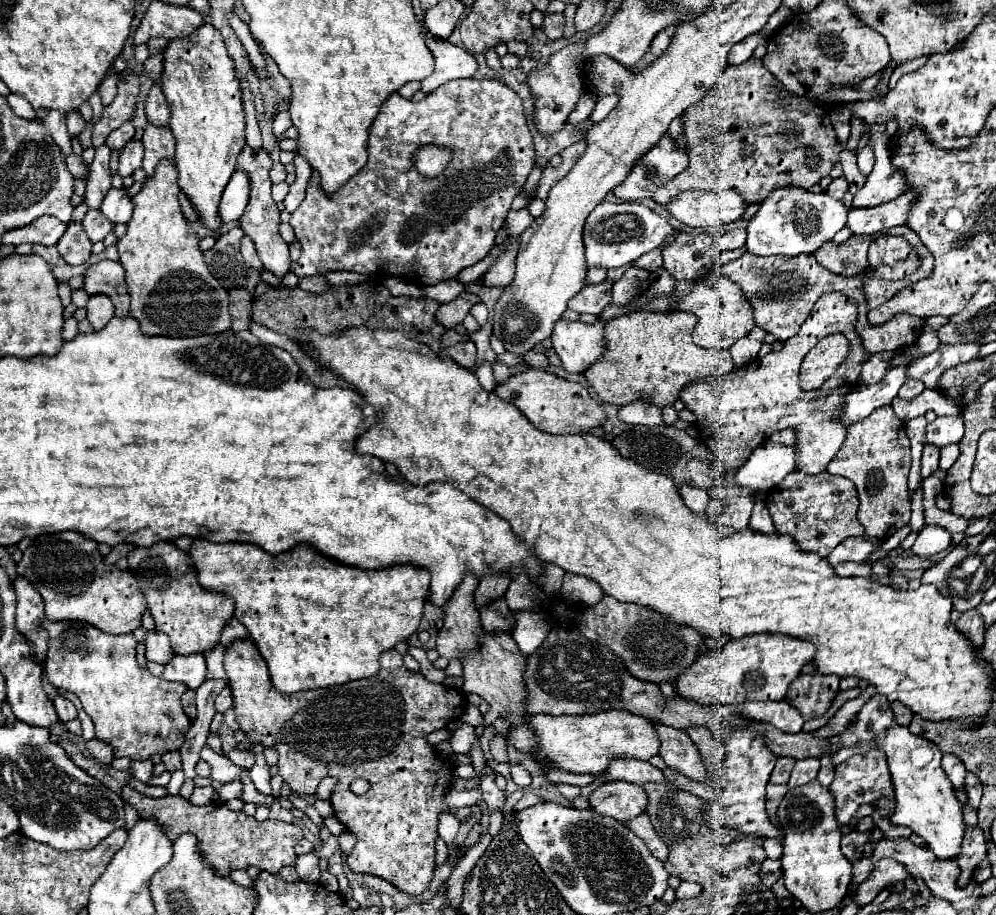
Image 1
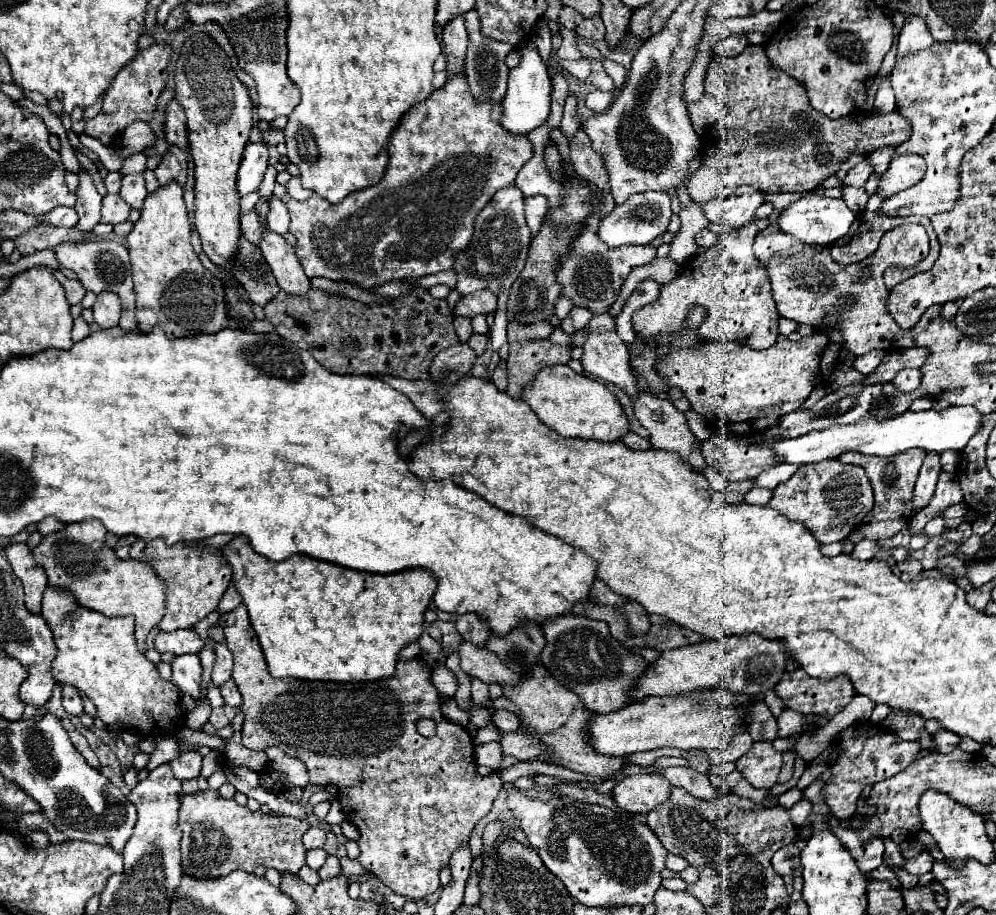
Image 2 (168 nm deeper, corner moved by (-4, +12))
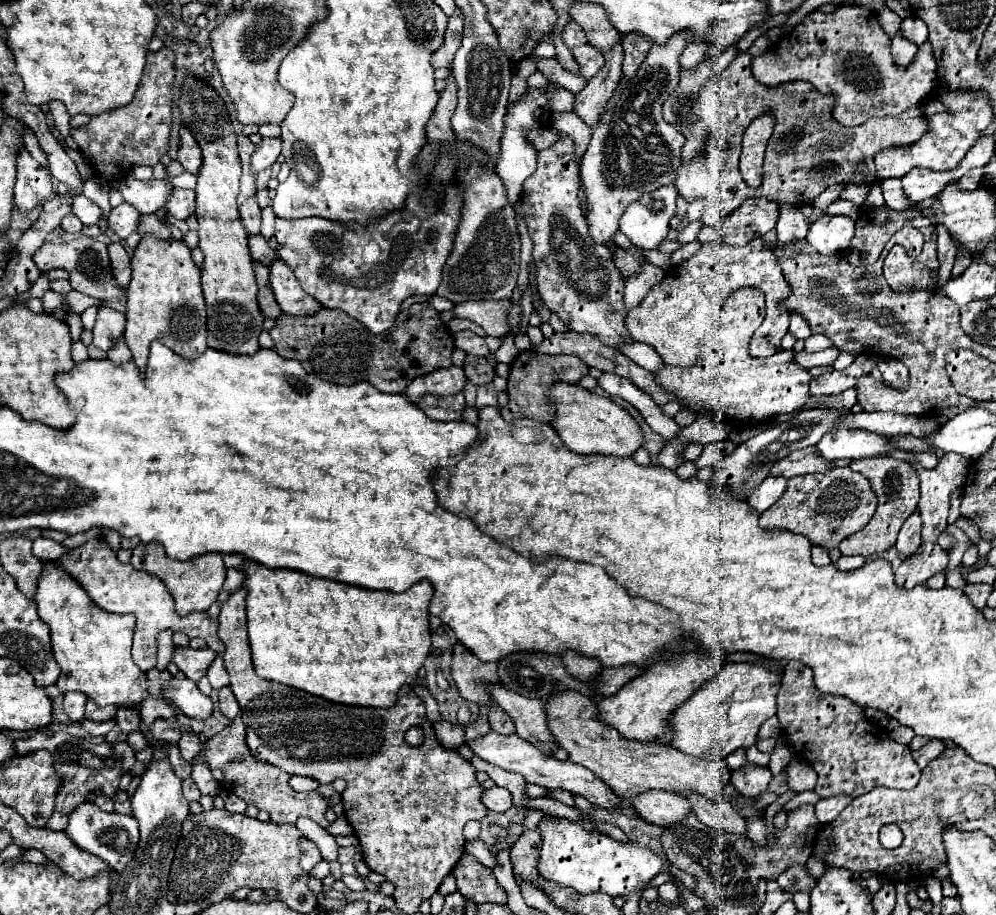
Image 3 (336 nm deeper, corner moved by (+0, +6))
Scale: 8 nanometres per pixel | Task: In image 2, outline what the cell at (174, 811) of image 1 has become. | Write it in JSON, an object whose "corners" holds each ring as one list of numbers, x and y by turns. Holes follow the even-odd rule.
{"corners":[[216,790,180,796,180,828,182,868,198,878,218,878,232,870,252,872,260,864,298,874,305,865,307,850,302,837,310,828,306,819,250,812,234,800,222,798]]}

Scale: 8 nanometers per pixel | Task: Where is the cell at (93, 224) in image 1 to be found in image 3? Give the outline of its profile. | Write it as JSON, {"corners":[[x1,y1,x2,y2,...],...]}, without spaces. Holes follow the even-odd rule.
{"corners":[[124,202,116,208,112,208,108,226,118,234,118,238,126,240,132,232,138,230,138,222,140,222,140,212,132,204]]}

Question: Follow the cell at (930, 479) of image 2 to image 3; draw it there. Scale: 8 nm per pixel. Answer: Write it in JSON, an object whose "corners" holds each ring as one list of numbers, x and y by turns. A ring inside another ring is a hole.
{"corners":[[914,512,902,526,900,534,898,534,898,542,896,542,896,548,902,556,912,556,918,546,920,546,920,526,922,526,922,520,918,518,918,512]]}

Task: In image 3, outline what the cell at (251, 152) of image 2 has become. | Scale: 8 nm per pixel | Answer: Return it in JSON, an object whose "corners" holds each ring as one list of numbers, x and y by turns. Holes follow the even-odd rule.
{"corners":[[280,136,278,138,264,138,252,154,252,166,250,166,252,172,262,172,262,170,270,168,278,160,280,152,282,152,282,138]]}

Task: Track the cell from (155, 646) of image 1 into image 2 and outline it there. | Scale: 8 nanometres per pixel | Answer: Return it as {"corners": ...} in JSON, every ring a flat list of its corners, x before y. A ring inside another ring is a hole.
{"corners":[[178,630,172,634,158,632,154,640,154,650,162,652,172,652,172,654,190,654,190,652,200,652,204,646,202,638,194,630]]}

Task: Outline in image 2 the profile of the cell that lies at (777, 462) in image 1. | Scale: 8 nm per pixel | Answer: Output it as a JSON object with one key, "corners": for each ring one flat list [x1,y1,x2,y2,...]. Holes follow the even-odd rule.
{"corners":[[948,406,944,410,926,410,926,412,904,412,892,420,872,420,864,416,858,424,834,426,820,432,808,432,806,436,796,438,778,438,772,444,774,458,780,458,786,464,806,464,822,462,836,458,842,452,854,450,870,456,892,456,910,448,922,448,926,452,944,452,944,450,962,450,970,436,978,430,980,412,974,406]]}

